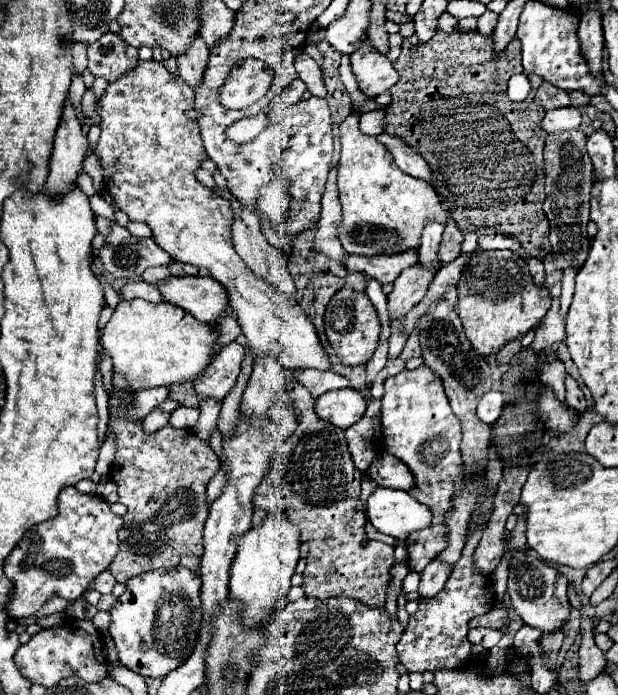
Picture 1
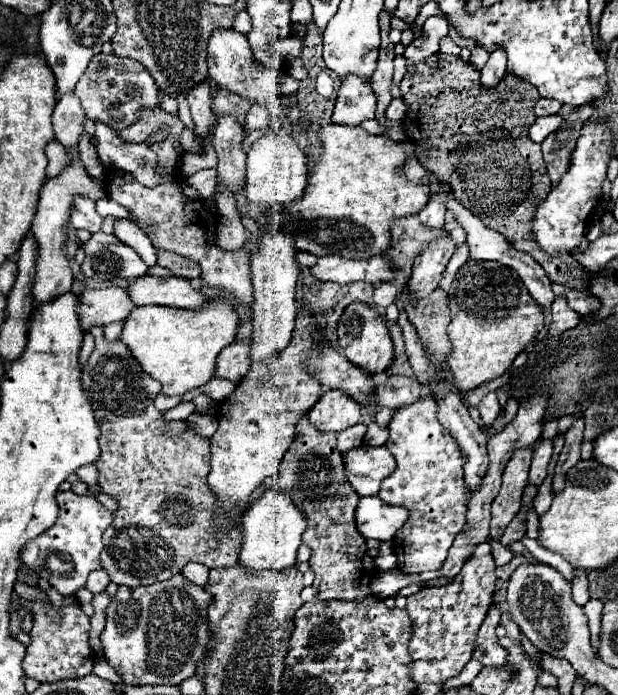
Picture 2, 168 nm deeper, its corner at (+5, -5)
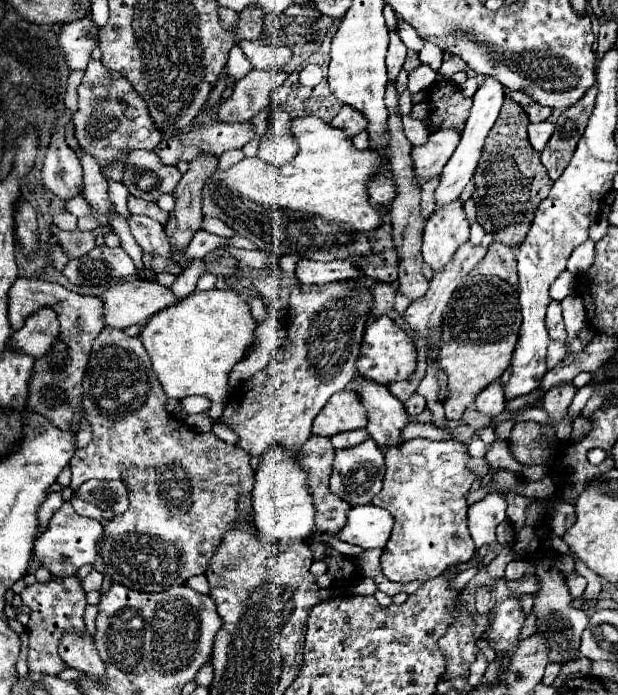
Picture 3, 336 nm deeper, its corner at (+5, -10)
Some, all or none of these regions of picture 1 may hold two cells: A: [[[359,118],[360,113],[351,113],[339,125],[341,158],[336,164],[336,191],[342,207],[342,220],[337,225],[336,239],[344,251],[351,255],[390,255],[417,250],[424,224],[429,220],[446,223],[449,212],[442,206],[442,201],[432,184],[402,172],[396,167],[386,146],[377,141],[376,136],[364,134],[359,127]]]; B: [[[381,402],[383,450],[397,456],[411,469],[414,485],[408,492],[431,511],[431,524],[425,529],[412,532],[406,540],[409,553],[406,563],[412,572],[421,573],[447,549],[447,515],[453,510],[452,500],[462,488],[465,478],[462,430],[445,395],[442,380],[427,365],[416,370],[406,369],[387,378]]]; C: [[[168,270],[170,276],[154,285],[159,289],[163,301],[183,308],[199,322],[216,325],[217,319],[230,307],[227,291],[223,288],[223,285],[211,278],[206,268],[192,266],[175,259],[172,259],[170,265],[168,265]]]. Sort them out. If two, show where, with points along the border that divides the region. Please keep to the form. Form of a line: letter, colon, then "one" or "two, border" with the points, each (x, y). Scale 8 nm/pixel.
A: one
B: one
C: two, border (170, 275), (189, 274), (208, 275)

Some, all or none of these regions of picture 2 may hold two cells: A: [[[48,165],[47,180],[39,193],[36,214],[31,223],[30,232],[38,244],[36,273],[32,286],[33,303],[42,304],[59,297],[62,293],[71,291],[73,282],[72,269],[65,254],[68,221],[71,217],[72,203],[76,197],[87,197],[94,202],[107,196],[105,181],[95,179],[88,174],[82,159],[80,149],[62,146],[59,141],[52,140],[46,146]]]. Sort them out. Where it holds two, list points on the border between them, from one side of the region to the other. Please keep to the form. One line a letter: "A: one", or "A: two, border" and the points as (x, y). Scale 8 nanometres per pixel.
A: two, border (65, 147), (64, 152), (68, 157), (67, 163), (58, 174), (47, 179)

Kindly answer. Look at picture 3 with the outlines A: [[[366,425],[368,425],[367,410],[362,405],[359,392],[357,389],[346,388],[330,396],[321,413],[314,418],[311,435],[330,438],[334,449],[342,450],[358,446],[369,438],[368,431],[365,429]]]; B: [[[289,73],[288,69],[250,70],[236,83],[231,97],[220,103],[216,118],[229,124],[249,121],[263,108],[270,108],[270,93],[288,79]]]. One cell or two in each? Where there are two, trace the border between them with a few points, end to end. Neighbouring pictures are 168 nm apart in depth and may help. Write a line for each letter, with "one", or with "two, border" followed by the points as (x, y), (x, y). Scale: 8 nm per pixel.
A: two, border (364, 429), (353, 429), (336, 433), (329, 437)
B: one

